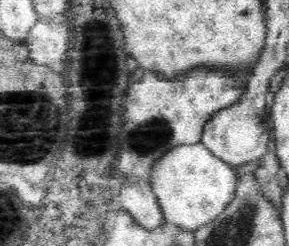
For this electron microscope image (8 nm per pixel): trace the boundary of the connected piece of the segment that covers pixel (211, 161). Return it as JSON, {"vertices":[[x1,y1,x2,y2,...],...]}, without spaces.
{"vertices":[[201,142,180,144,164,152,150,172,150,184,165,222,196,230,216,220,236,196,236,169,216,158]]}

